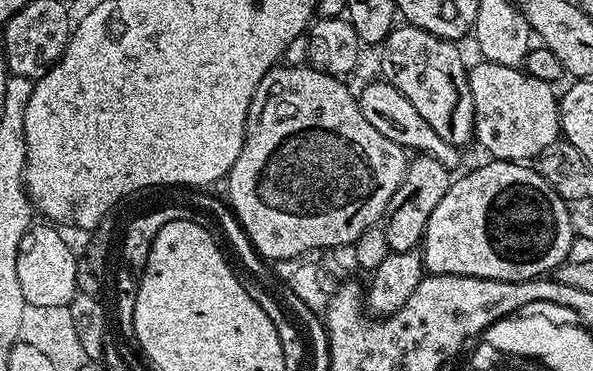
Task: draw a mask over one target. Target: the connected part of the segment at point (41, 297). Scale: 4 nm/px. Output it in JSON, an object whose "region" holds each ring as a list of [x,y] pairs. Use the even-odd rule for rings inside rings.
{"region":[[[52,223],[33,224],[18,243],[18,287],[22,287],[25,305],[34,307],[62,307],[72,302],[76,293],[78,256],[66,247],[59,228]]]}

